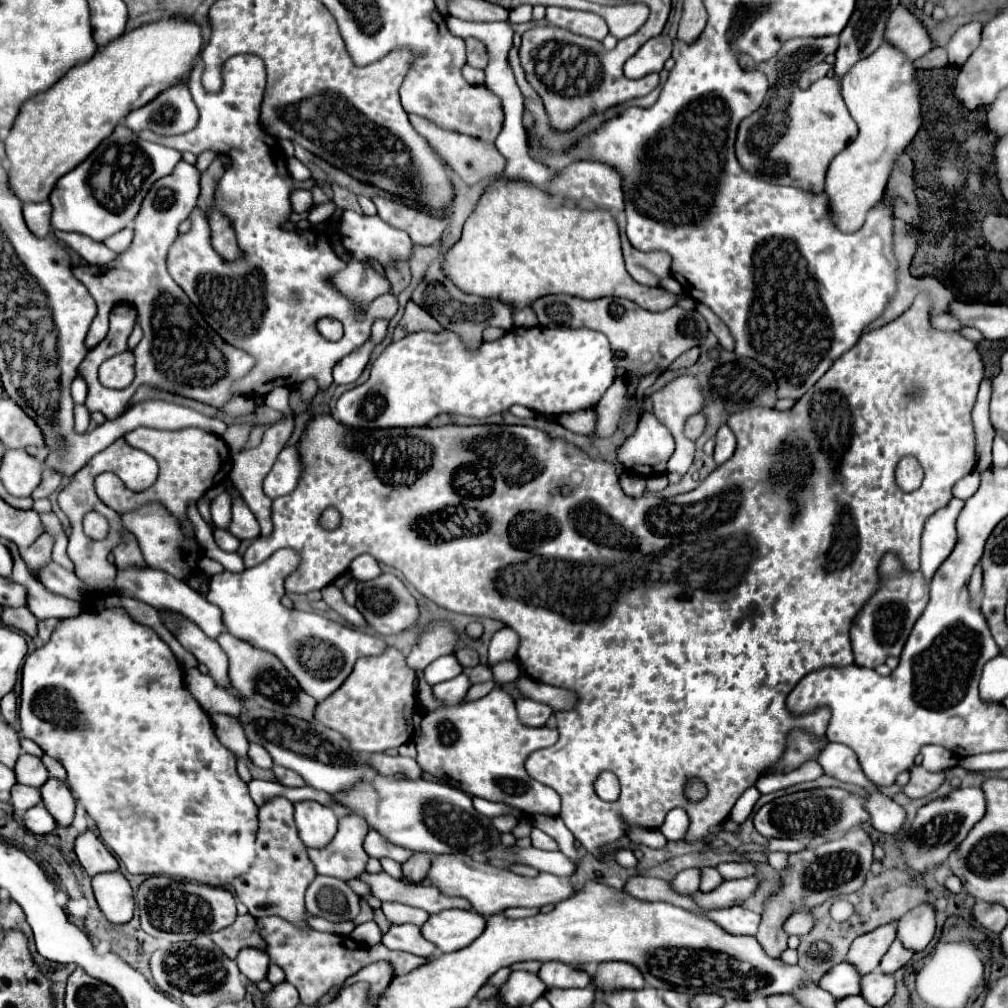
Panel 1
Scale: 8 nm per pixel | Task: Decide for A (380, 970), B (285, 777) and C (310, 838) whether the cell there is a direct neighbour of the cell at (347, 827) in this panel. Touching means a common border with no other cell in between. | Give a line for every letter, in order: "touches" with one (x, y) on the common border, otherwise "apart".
A: apart
B: apart
C: touches (331, 839)

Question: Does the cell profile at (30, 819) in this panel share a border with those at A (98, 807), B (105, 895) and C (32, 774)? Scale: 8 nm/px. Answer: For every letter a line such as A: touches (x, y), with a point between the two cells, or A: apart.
A: apart
B: apart
C: apart

